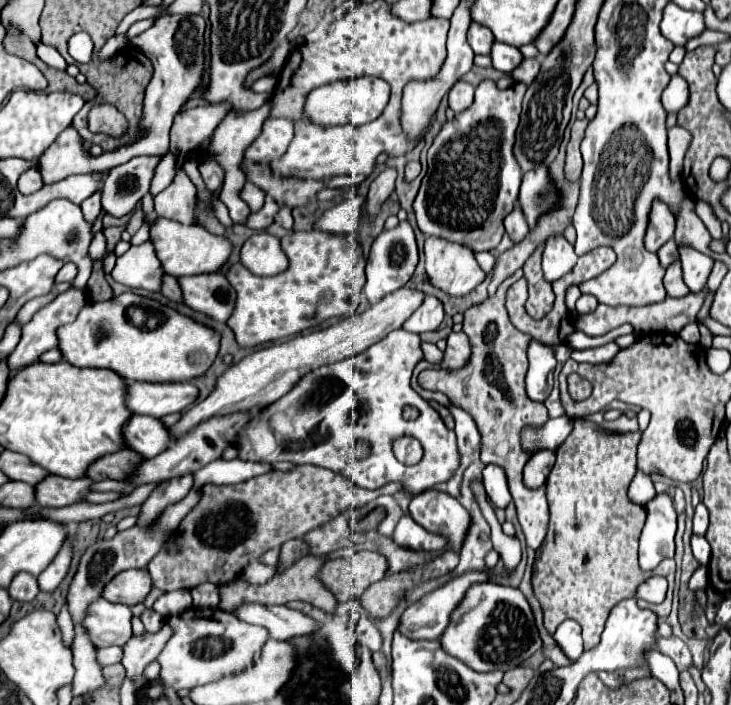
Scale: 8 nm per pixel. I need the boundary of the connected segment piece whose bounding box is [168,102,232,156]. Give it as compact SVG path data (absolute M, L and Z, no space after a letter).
M208 104L192 110L184 110L176 116L170 132L170 150L172 154L190 154L204 140L208 140L218 126L220 118L230 110L230 104Z

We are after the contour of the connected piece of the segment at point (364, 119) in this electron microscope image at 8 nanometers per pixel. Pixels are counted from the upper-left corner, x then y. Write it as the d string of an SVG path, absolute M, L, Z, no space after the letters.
M362 76L362 78L352 78L352 80L338 80L338 82L314 88L306 96L304 116L310 122L320 124L324 128L344 126L348 122L350 124L368 124L382 114L384 106L388 104L388 98L390 98L390 86L382 78Z

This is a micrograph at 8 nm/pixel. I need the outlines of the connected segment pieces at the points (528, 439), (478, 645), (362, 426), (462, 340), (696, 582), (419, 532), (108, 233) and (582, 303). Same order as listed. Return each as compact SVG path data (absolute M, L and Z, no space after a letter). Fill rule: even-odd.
M564 416L564 418L548 420L548 424L544 428L540 428L538 432L534 432L532 428L524 430L522 444L530 452L536 452L536 450L556 450L556 446L560 446L568 438L570 432L572 432L572 418Z
M476 582L466 590L464 600L452 612L450 624L438 642L446 654L462 660L476 672L506 672L520 666L542 646L532 610L522 592L490 582Z
M394 330L362 354L306 374L284 398L264 412L264 416L272 416L272 432L278 444L270 462L286 460L322 466L348 476L358 486L374 490L386 482L402 482L402 488L412 494L448 480L458 468L456 436L444 426L430 402L410 388L412 370L424 358L420 344L420 336ZM406 404L420 410L420 416L412 422L400 420ZM402 436L416 438L424 448L424 456L416 466L404 466L394 456L392 444ZM356 440L368 440L372 444L368 460L356 460L352 456Z
M452 332L448 336L448 346L444 350L444 362L436 368L444 370L460 370L468 364L468 358L472 354L470 338L464 332Z
M701 565L697 573L690 578L688 587L690 590L696 592L698 589L705 589L708 587L708 577L706 572L707 566Z
M404 514L392 534L394 542L400 546L410 546L414 550L440 550L446 546L442 536L436 536L424 530L420 524L412 520L410 514Z
M124 226L104 228L102 232L104 232L104 236L106 236L106 252L114 252L114 246L120 242L120 234L124 232Z
M582 294L580 300L576 302L576 310L580 314L590 314L592 310L596 310L596 306L598 306L598 300L594 296L588 296L588 294Z

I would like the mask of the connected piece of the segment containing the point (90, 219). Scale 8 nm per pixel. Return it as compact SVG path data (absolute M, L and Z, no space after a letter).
M96 192L92 198L84 200L84 202L80 204L80 208L82 208L84 220L86 220L88 224L94 224L96 218L100 216L100 212L102 212L102 206L100 206L100 192Z

